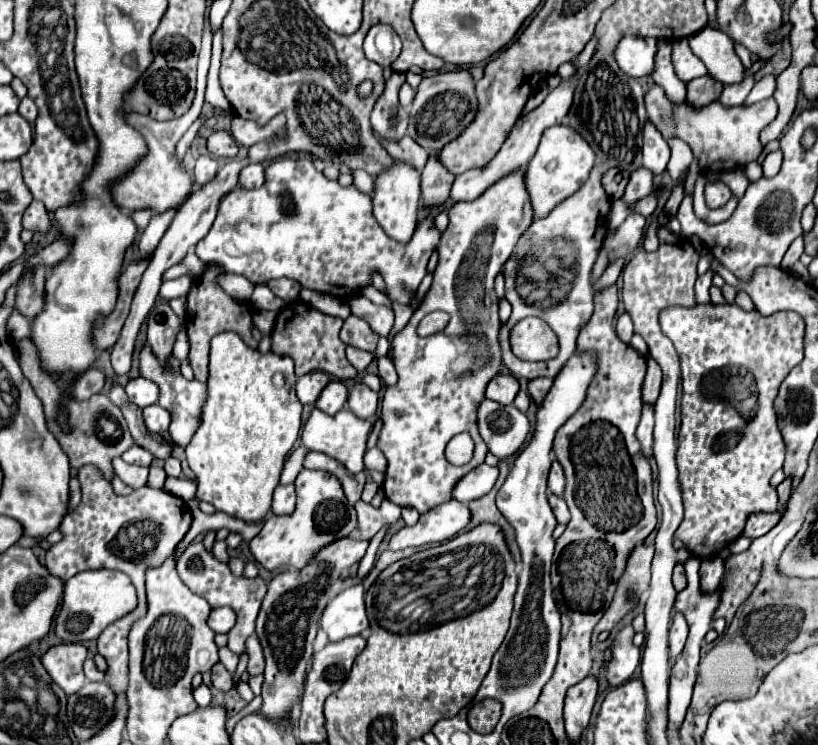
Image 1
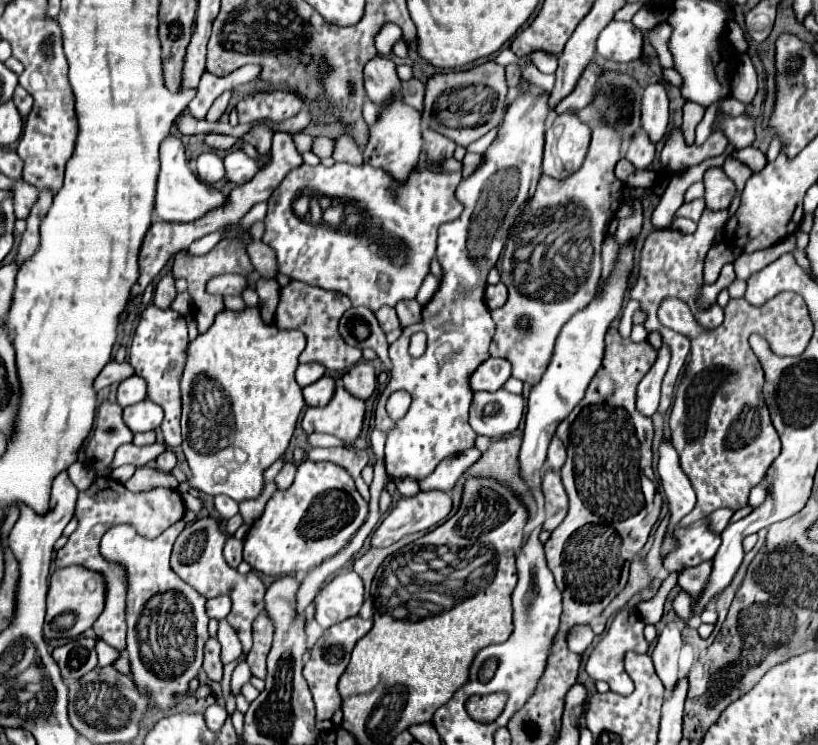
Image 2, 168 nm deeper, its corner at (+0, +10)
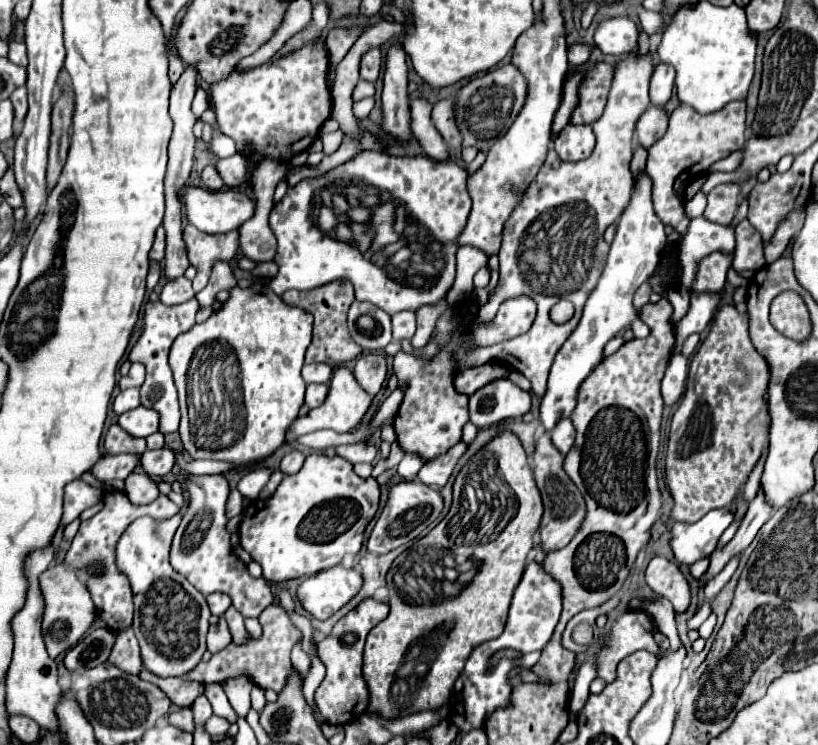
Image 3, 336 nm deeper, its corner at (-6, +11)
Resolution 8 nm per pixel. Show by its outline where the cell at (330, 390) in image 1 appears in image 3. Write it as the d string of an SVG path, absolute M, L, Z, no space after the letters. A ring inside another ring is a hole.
M308 384L308 386L306 386L304 404L306 404L308 408L320 406L322 400L326 398L326 392L328 392L328 386L326 386L326 384Z

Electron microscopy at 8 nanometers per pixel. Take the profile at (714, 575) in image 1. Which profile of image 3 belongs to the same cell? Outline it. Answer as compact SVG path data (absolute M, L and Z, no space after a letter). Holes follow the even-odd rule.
M728 508L710 510L698 522L672 524L672 550L680 564L694 564L700 558L706 558L714 552L718 538L732 524L734 514Z

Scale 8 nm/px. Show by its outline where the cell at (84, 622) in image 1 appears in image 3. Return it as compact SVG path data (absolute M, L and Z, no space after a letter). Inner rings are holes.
M52 564L48 570L40 574L38 582L44 598L44 612L42 612L44 644L50 658L58 658L62 652L74 648L78 640L86 634L96 616L96 606L90 598L88 588L78 580L76 572L72 568L66 568L64 564Z

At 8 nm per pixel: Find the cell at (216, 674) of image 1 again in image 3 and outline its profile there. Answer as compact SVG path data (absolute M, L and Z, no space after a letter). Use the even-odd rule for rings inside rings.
M222 616L218 620L218 624L210 626L208 630L208 650L214 654L214 652L220 652L224 650L228 644L232 642L232 636L230 636L230 630L226 626L226 618Z

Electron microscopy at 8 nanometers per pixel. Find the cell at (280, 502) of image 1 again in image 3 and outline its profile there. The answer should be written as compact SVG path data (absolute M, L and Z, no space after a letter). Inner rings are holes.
M292 450L292 452L288 452L288 454L282 458L282 462L280 462L280 470L282 470L284 474L296 474L296 472L302 468L304 458L306 458L306 456L304 456L302 452Z

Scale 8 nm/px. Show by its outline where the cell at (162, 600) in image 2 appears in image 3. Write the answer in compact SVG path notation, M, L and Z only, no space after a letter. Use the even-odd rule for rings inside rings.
M180 514L162 522L144 516L132 522L116 546L116 564L128 576L134 592L132 628L140 642L144 668L152 674L186 676L206 652L206 632L210 610L202 592L198 592L168 562L172 536L180 524Z

